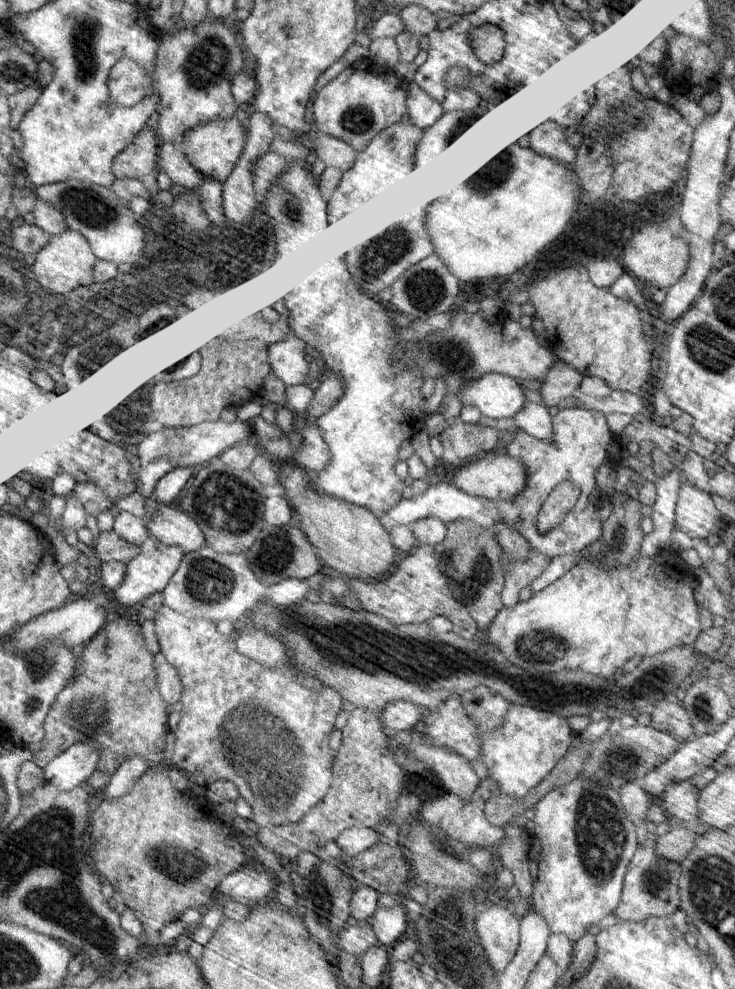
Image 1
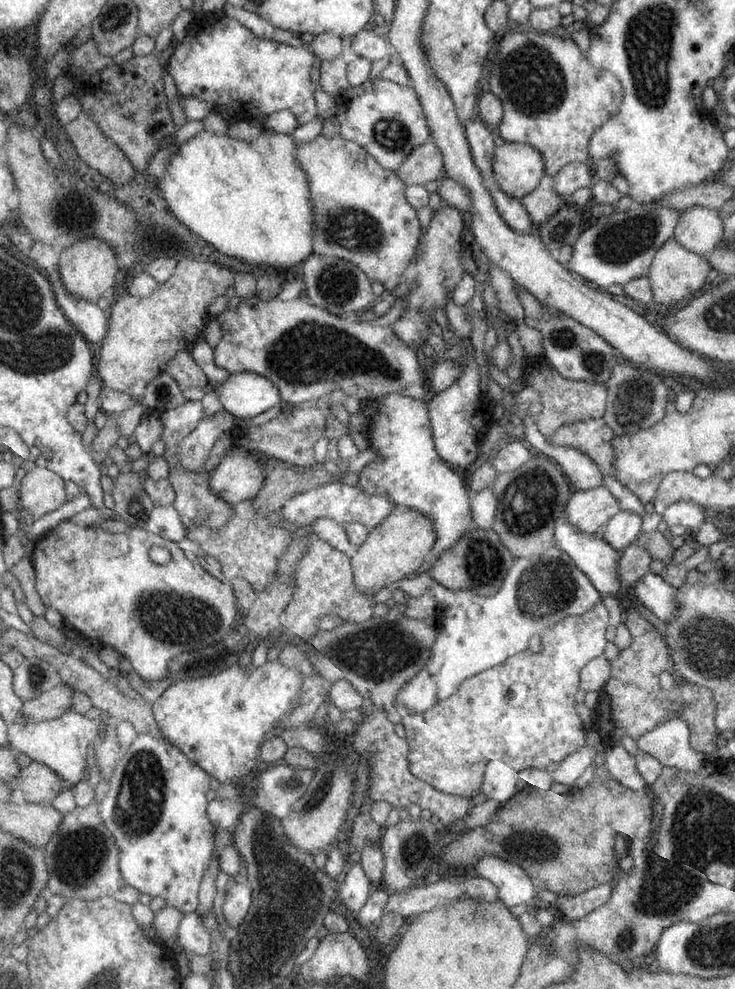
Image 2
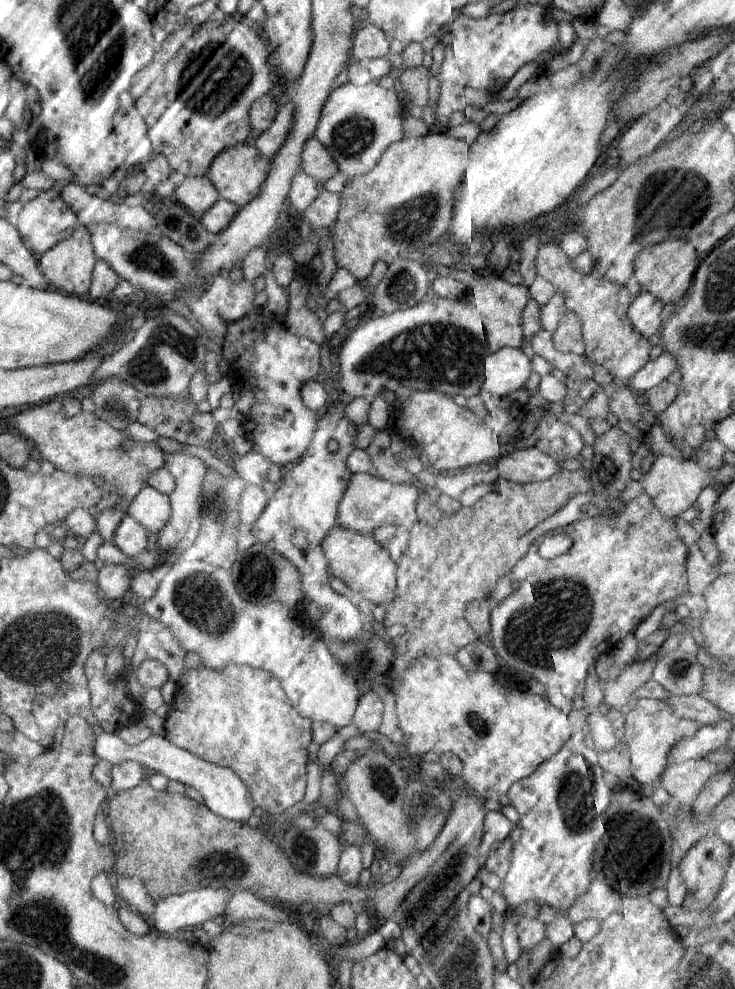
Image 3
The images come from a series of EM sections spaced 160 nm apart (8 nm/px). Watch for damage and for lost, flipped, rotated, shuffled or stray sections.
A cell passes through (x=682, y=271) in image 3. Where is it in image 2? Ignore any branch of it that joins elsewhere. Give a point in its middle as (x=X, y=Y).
(x=87, y=268)

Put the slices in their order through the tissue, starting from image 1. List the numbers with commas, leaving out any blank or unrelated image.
1, 2, 3

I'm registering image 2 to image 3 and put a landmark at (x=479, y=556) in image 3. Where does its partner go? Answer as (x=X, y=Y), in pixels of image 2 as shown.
(x=269, y=554)

